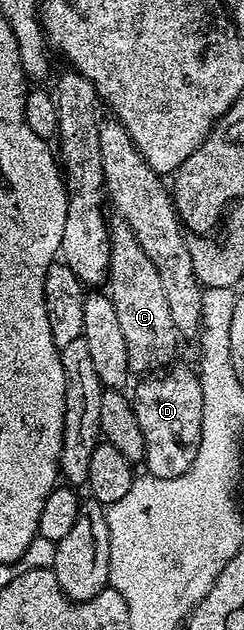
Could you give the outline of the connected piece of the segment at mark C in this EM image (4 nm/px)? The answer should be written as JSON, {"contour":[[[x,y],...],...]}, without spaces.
{"contour":[[[125,224],[111,229],[110,244],[108,293],[112,304],[116,304],[116,317],[124,331],[130,369],[138,376],[165,371],[175,361],[180,335],[172,324],[172,312],[168,312],[168,296],[164,296],[164,287],[160,285],[160,272],[156,272],[152,260],[148,260],[144,248],[140,248],[136,236],[132,236]]]}

